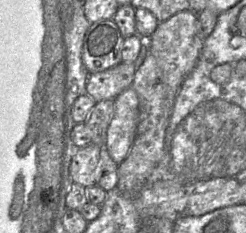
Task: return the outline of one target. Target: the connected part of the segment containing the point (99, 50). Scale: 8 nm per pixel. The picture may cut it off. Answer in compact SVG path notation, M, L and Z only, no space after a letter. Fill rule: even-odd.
M113 19L91 23L83 38L82 60L87 70L102 72L121 63L124 39Z

